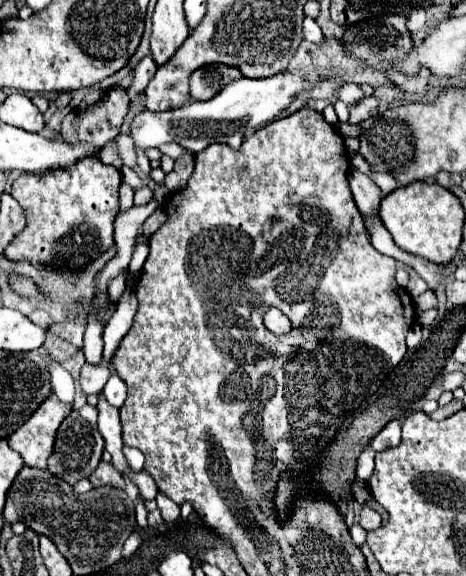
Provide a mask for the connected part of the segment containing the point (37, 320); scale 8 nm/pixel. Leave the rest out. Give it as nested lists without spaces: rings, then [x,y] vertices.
[[[35,310],[28,315],[28,318],[36,325],[39,325],[45,329],[53,325],[53,321],[51,321],[49,314],[43,310]]]

